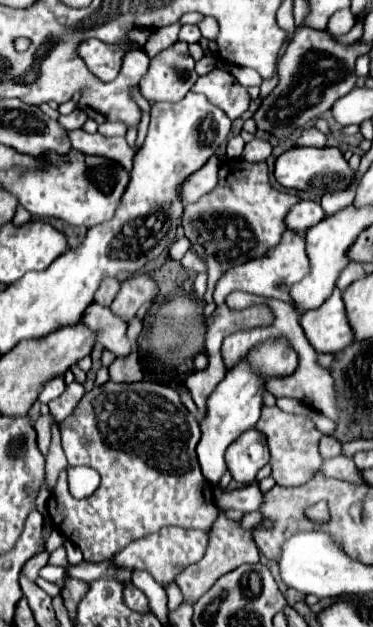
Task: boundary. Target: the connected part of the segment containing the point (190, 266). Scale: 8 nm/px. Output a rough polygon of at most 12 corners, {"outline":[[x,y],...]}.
{"outline":[[191,250],[183,256],[181,264],[195,276],[207,274],[207,266]]}

